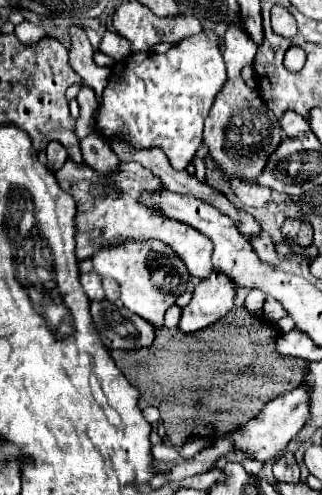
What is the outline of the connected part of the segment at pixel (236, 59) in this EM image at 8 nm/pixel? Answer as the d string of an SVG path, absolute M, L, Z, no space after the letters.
M233 25L227 29L223 41L225 41L223 57L225 57L229 81L223 87L221 95L217 95L209 117L205 119L203 141L209 149L211 159L227 175L233 175L237 179L255 181L261 175L261 171L267 167L269 155L275 151L277 143L281 143L281 139L285 139L285 135L279 125L279 119L265 107L259 93L255 89L247 87L245 81L241 79L241 69L245 65L253 63L257 45L243 31L239 31Z

